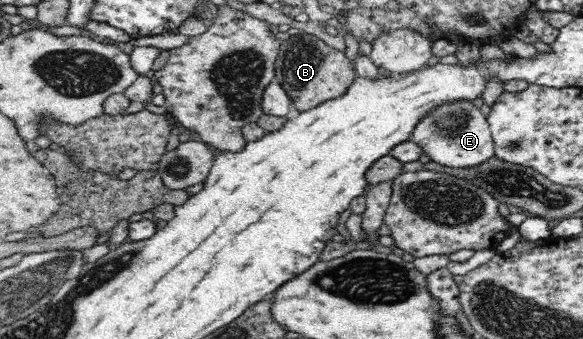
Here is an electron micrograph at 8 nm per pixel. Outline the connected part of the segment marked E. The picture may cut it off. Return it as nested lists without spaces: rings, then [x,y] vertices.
[[[462,98],[462,100],[454,100],[454,102],[444,102],[440,106],[434,106],[428,113],[416,127],[412,128],[408,141],[412,141],[422,147],[422,152],[430,158],[430,161],[436,162],[440,166],[461,169],[478,166],[489,158],[494,157],[494,141],[492,140],[489,123],[473,101]]]

